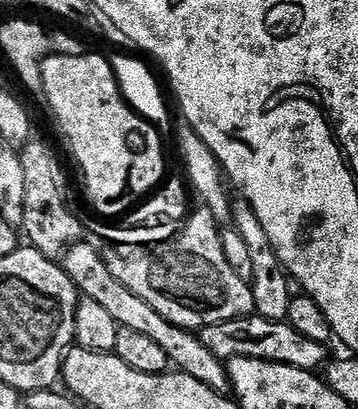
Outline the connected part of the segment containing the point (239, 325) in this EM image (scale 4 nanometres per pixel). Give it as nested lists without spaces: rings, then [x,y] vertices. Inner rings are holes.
[[[258,315],[243,319],[227,319],[223,323],[208,325],[206,329],[200,330],[199,336],[203,347],[207,347],[211,355],[215,355],[220,361],[226,363],[236,357],[275,360],[291,367],[299,367],[308,373],[317,373],[331,357],[325,343],[315,342],[314,339],[301,335],[288,323],[275,324],[271,319]]]

